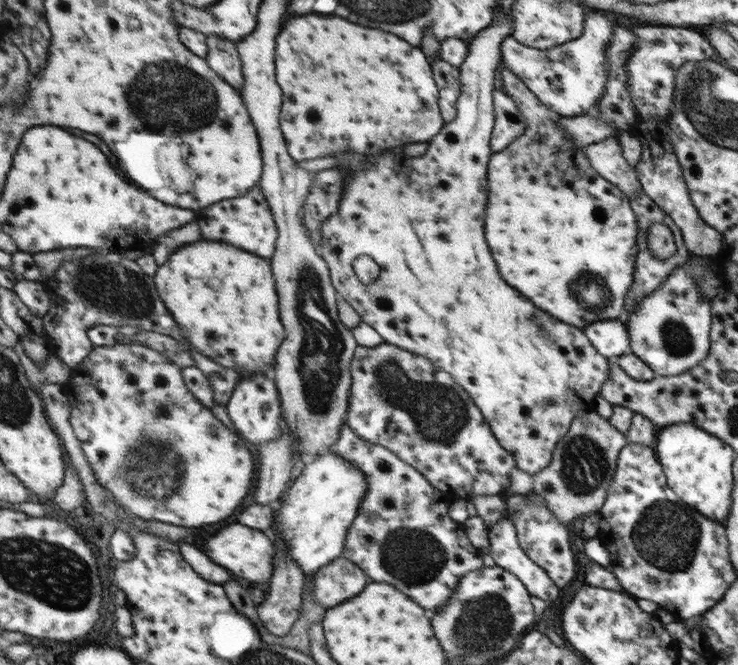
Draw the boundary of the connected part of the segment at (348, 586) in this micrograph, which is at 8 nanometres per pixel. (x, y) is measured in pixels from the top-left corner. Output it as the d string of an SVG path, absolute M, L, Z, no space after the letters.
M340 556L311 578L316 601L324 608L332 608L362 592L369 577L360 565Z

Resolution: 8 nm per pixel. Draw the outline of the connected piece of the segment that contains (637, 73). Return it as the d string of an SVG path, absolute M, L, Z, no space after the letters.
M640 25L633 28L637 50L628 62L629 92L638 122L653 116L667 116L672 111L675 72L688 61L701 61L717 56L715 48L691 27L670 25Z

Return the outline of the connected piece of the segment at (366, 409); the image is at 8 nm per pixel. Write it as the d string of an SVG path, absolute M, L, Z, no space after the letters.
M388 343L374 348L359 348L353 360L353 396L345 424L372 444L382 444L397 453L398 458L420 470L435 486L444 485L461 499L502 495L509 490L509 474L517 460L494 436L489 421L469 393L449 372L430 364L424 356L407 352Z

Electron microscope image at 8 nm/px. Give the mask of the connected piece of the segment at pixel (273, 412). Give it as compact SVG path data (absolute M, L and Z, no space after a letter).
M261 373L251 378L243 379L236 388L231 402L227 405L235 428L248 441L260 445L276 440L282 433L282 417L280 390L277 389L276 380Z

